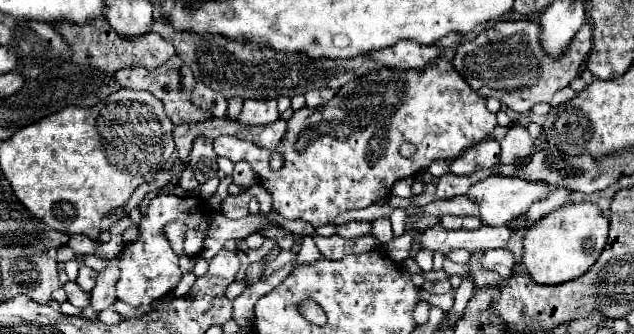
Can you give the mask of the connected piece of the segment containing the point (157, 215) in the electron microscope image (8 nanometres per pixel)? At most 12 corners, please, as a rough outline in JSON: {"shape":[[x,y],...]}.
{"shape":[[157,196],[119,258],[117,300],[141,306],[181,280],[165,226],[187,226],[199,256],[209,228],[199,198]]}

